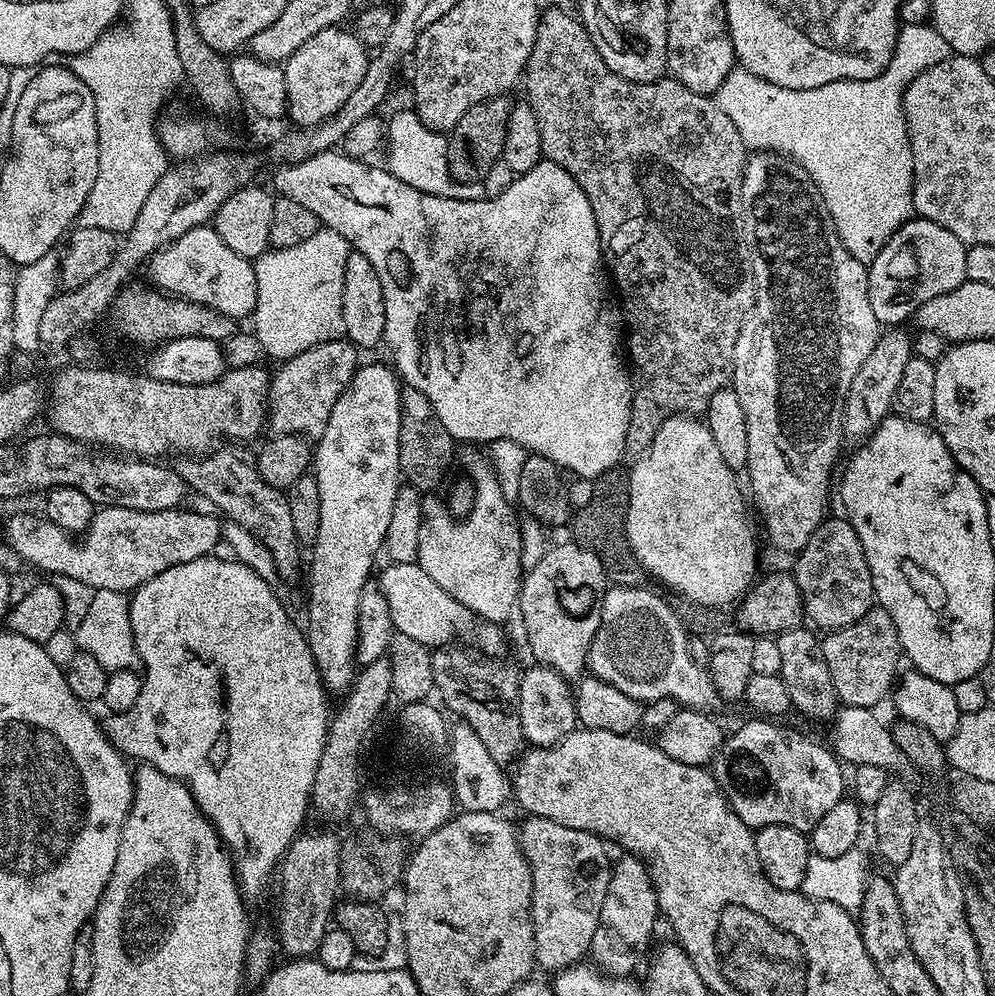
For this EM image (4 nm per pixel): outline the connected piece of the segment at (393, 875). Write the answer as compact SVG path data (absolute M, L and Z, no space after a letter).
M363 826L357 832L352 832L343 837L340 845L340 882L343 891L349 897L358 900L370 900L373 902L383 901L383 896L392 887L401 883L406 867L406 851L404 852L405 841L395 834L385 834L371 826Z

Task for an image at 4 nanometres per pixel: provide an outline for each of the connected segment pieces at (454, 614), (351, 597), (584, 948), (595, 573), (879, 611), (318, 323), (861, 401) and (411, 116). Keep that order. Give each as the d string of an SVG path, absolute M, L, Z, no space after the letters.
M392 564L384 572L384 581L379 581L378 587L383 592L386 602L390 606L390 618L392 627L397 632L409 635L418 643L422 643L428 649L435 650L451 645L456 636L456 623L460 615L465 615L465 608L426 570L415 564Z
M368 364L357 367L356 373L350 378L350 382L342 390L342 394L338 398L338 402L334 402L334 410L330 410L330 422L326 422L326 430L322 430L322 434L318 437L314 444L314 475L318 482L318 494L322 498L322 515L318 522L318 534L316 535L316 543L311 545L312 565L306 568L306 576L308 572L308 628L306 624L306 635L308 645L312 651L314 662L320 671L320 681L324 683L324 687L329 693L344 694L351 689L353 680L356 679L358 665L356 663L356 643L358 642L358 602L362 602L362 590L370 583L368 576L372 572L372 559L376 555L381 555L384 539L388 533L390 526L390 518L398 510L396 504L396 495L400 492L400 484L402 485L402 473L400 471L400 422L402 413L400 413L400 388L401 381L398 379L397 373L391 367L388 368L384 364Z
M528 816L525 819L525 824L522 823L518 828L520 838L520 849L526 858L526 862L532 871L532 925L534 926L534 946L536 947L536 964L539 967L552 968L551 970L559 970L562 968L571 968L574 964L579 964L591 953L592 939L594 938L594 930L598 930L598 922L602 914L602 902L606 898L606 890L608 883L612 877L613 865L608 864L608 848L601 837L595 832L587 832L586 830L574 830L570 826L562 826L558 822L554 822L550 818L542 818L541 816Z
M575 542L567 543L560 544L557 548L549 547L543 558L527 569L520 585L518 613L520 612L520 620L524 623L524 632L528 635L528 648L533 656L531 659L552 668L562 677L573 678L572 676L579 677L585 671L590 642L600 625L600 602L606 591L606 579L598 557Z
M873 606L858 622L829 631L825 636L828 637L819 641L820 650L839 701L850 708L875 709L876 704L883 702L884 695L893 691L898 678L896 667L902 661L900 639L890 614L884 608Z
M317 230L313 236L306 238L306 242L298 242L298 246L289 248L272 248L264 253L263 256L257 256L254 263L256 265L256 281L258 282L258 298L256 299L256 308L250 317L251 331L255 332L260 343L263 355L265 357L273 356L276 362L289 360L291 356L302 354L302 350L310 350L319 344L325 344L328 340L334 340L344 336L344 319L342 318L342 286L344 285L344 267L346 258L350 251L350 245L334 231Z
M893 327L894 330L885 329L875 343L874 350L864 362L862 367L854 374L854 382L850 382L850 390L844 399L844 423L842 432L855 442L863 442L873 435L878 421L880 421L892 408L892 400L896 396L898 383L902 380L904 367L913 356L912 336L904 330Z
M415 111L396 112L386 124L386 152L388 148L387 171L402 182L422 190L426 194L445 196L455 200L479 200L481 185L461 184L452 179L448 169L448 141L439 131L427 128Z

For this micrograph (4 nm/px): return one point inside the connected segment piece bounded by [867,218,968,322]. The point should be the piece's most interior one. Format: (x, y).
(921, 254)

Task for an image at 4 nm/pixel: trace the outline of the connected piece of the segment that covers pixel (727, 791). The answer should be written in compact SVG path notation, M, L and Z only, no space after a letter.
M755 718L748 720L737 732L729 731L724 743L716 751L716 758L710 765L712 777L720 787L728 805L755 830L781 824L790 826L799 832L811 833L812 828L826 814L826 810L834 810L834 806L845 799L844 772L841 761L831 747L823 748L816 740L803 736L796 728L787 728L772 718Z

